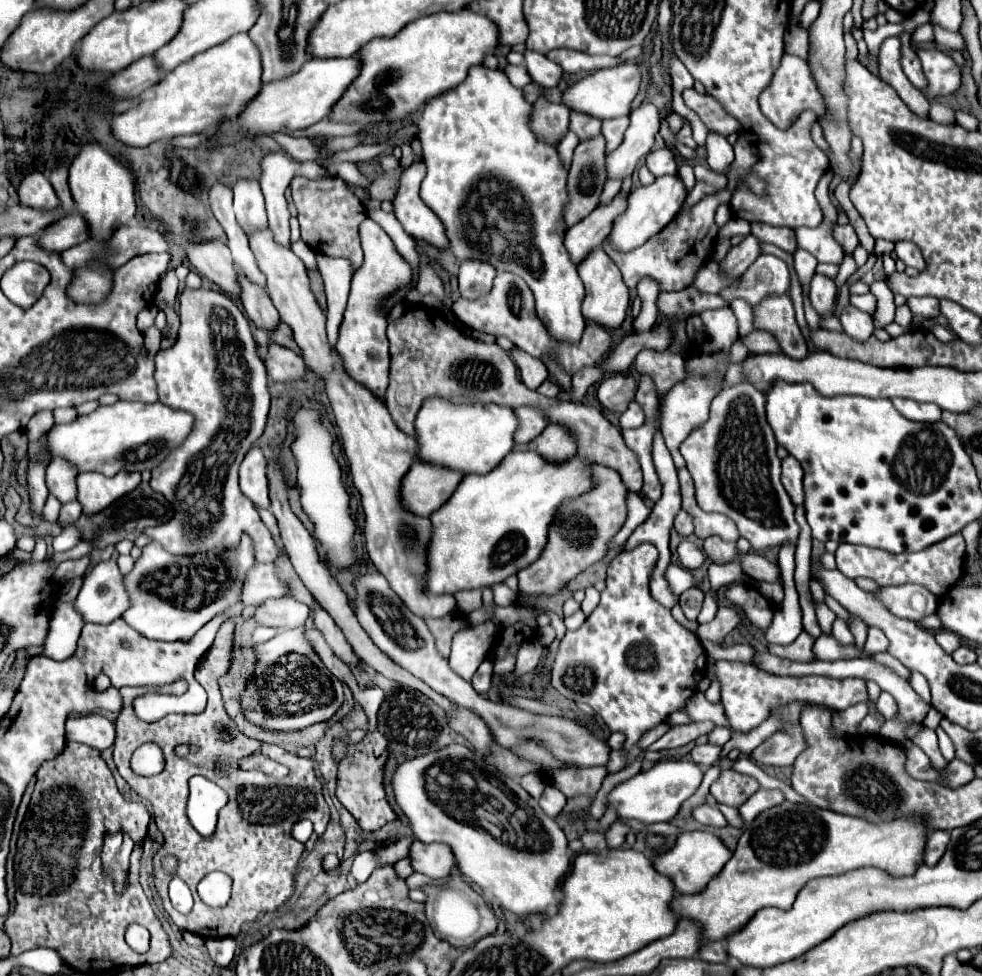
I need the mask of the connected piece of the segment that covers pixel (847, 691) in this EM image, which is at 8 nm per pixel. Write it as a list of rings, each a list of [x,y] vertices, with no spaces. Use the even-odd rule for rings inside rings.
[[[715,662],[715,672],[721,680],[721,704],[725,706],[725,714],[729,724],[737,732],[749,732],[767,720],[775,708],[791,704],[791,702],[819,702],[831,706],[835,710],[845,710],[855,702],[869,704],[867,686],[861,678],[825,678],[825,676],[805,676],[805,678],[783,678],[767,674],[753,664],[743,662]]]

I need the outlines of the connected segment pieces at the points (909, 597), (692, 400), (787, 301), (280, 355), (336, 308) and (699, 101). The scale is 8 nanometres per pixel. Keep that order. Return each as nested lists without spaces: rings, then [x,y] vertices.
[[[917,584],[881,588],[877,596],[895,616],[907,618],[913,622],[919,622],[921,618],[935,614],[939,606],[939,596],[931,594],[927,588]]]
[[[719,308],[719,310],[705,310],[701,312],[703,326],[707,326],[707,342],[703,346],[697,346],[701,354],[689,354],[687,358],[687,370],[691,370],[691,378],[687,382],[679,382],[667,392],[667,398],[663,400],[663,410],[661,410],[661,432],[665,438],[665,444],[675,460],[675,466],[685,466],[683,456],[679,454],[681,442],[689,436],[689,432],[697,426],[701,426],[709,418],[709,404],[721,390],[723,378],[719,376],[719,366],[729,362],[729,350],[731,344],[739,338],[737,332],[737,318],[731,308]]]
[[[787,294],[765,298],[759,306],[753,306],[753,314],[755,328],[765,328],[775,334],[787,356],[799,360],[808,354],[804,337],[795,322],[793,302]]]
[[[269,342],[267,352],[259,354],[265,368],[267,368],[267,378],[273,382],[285,382],[285,380],[297,380],[305,374],[305,362],[299,354]]]
[[[317,254],[317,268],[323,276],[325,294],[327,294],[327,336],[329,336],[329,344],[335,346],[345,304],[347,304],[349,282],[355,270],[353,270],[351,260],[331,258],[325,254]]]
[[[683,92],[683,98],[685,98],[685,104],[701,116],[701,120],[711,132],[729,136],[731,132],[741,130],[739,122],[731,114],[727,114],[727,110],[723,110],[717,98],[711,98],[709,94],[699,94],[699,92]]]

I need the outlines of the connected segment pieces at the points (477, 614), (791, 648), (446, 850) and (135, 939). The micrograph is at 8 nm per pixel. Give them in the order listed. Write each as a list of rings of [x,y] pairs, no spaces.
[[[486,587],[482,592],[483,607],[473,611],[468,615],[470,624],[477,625],[485,621],[491,620],[493,616],[493,597],[491,587]]]
[[[801,632],[801,636],[789,644],[789,646],[779,646],[779,644],[769,644],[769,652],[779,656],[779,658],[787,658],[793,662],[811,662],[813,660],[813,638],[807,632]]]
[[[417,840],[411,846],[409,856],[413,860],[415,872],[427,874],[431,878],[445,878],[457,866],[455,856],[447,844],[423,844]]]
[[[133,924],[133,926],[129,926],[127,932],[125,932],[125,942],[127,942],[133,950],[141,952],[141,949],[145,949],[146,945],[143,943],[150,943],[149,930],[143,928],[143,926],[139,926],[139,924]]]

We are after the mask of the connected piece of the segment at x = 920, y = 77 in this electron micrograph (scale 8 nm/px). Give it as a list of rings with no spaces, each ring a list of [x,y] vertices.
[[[901,34],[899,36],[901,42],[903,42],[903,58],[901,58],[901,66],[903,66],[903,72],[907,74],[907,78],[911,80],[913,86],[917,86],[919,90],[925,90],[927,88],[927,78],[921,70],[921,62],[917,58],[917,54],[911,50],[909,46],[909,34]]]

